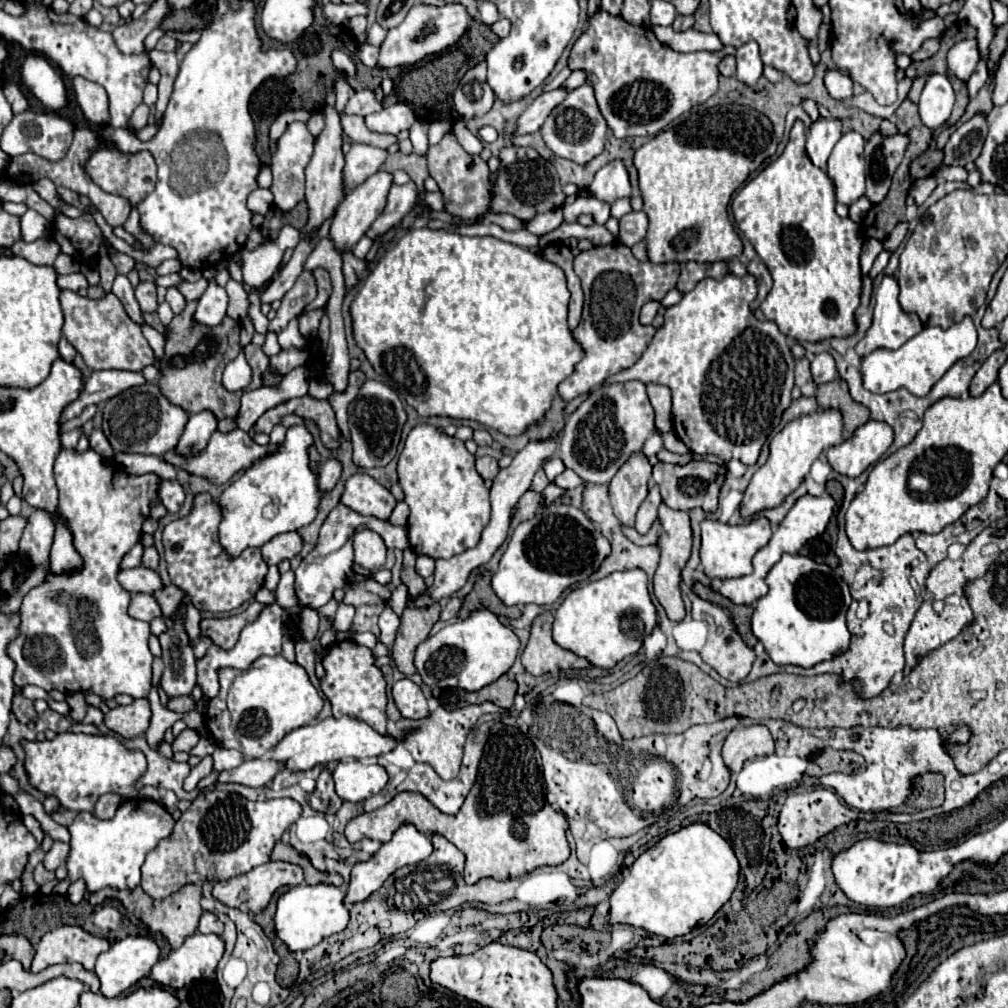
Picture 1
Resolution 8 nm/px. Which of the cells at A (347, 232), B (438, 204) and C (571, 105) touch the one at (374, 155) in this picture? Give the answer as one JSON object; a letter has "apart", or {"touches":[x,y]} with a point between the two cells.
{"A":{"touches":[363,182]},"B":"apart","C":"apart"}

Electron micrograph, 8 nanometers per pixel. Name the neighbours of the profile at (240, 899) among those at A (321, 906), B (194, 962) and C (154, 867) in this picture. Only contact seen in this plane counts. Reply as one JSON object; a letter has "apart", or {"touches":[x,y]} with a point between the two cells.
{"A":{"touches":[297,884]},"B":"apart","C":{"touches":[243,873]}}

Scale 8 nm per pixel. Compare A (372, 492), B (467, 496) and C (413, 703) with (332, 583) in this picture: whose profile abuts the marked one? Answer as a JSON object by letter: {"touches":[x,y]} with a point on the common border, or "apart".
{"A":{"touches":[362,513]},"B":{"touches":[408,537]},"C":"apart"}

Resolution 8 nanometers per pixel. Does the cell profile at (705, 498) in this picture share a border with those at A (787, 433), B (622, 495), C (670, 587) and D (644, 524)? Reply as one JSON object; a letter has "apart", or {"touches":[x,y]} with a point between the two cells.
{"A":"apart","B":{"touches":[650,477]},"C":{"touches":[672,507]},"D":{"touches":[658,490]}}

